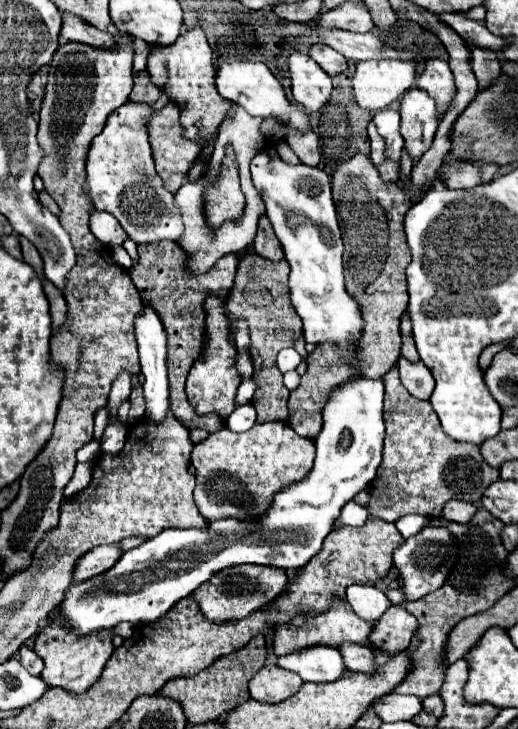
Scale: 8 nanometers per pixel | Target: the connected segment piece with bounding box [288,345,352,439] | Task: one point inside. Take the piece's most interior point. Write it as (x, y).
(306, 403)

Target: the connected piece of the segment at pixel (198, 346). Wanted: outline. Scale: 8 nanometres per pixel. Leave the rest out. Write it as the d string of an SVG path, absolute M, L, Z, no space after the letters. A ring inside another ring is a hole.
M160 243L160 245L140 245L138 247L138 261L130 267L130 277L136 289L140 291L142 303L152 307L168 335L168 381L170 381L170 409L176 415L176 419L186 427L186 429L204 429L208 433L216 433L224 427L224 421L218 417L218 413L212 415L198 415L194 407L186 399L184 383L188 377L190 367L194 361L202 355L204 345L206 345L206 311L204 311L204 301L206 297L214 295L224 299L236 277L236 267L238 267L238 255L224 255L222 259L216 261L206 273L194 275L188 267L188 253L178 245L178 243Z

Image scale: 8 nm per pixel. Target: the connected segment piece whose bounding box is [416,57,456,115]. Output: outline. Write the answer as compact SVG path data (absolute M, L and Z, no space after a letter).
M432 57L426 61L424 71L418 77L416 85L420 89L424 89L436 101L436 109L440 115L448 109L448 105L456 93L454 77L448 67L448 61L440 59L440 57Z

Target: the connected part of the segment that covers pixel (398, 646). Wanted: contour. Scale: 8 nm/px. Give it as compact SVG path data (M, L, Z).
M394 605L374 623L372 645L388 653L400 653L410 645L410 639L416 629L418 619L404 607Z

